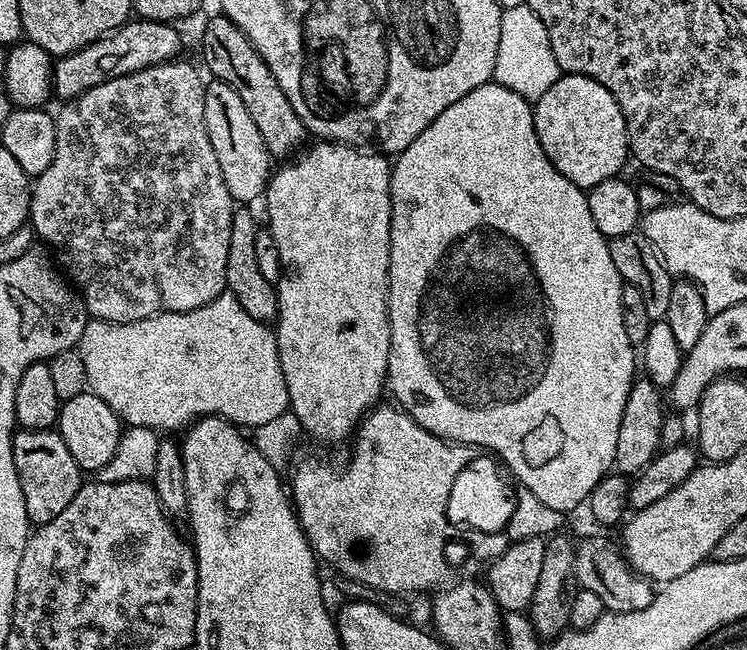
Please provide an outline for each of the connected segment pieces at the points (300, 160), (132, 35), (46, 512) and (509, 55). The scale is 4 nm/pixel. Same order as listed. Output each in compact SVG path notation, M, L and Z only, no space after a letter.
M316 142L316 145L309 152L301 151L295 158L281 163L284 165L281 168L279 165L273 171L268 182L268 190L262 197L262 204L268 207L266 231L274 238L274 246L278 246L278 254L280 255L280 279L276 284L274 331L282 374L286 378L290 411L297 416L298 422L301 423L303 431L308 436L310 434L314 439L321 440L324 444L340 444L348 435L349 439L357 431L358 425L368 415L373 405L377 403L375 400L379 398L380 391L382 393L385 391L388 378L388 355L392 345L390 322L388 321L390 206L392 205L390 178L392 177L392 164L387 155L368 151L372 150L361 150L356 146L337 144L335 142Z
M132 18L129 19L127 24L123 24L121 28L116 29L109 36L103 36L98 42L94 42L90 46L86 46L69 56L59 57L52 69L52 87L55 95L60 95L62 98L61 101L64 102L75 100L76 97L94 86L102 86L102 82L113 80L114 78L122 78L126 74L134 74L138 70L146 70L150 66L167 64L169 60L177 59L181 55L181 52L180 32L176 28L179 27L173 26L171 23L163 20Z
M17 431L12 437L12 453L29 521L39 526L58 518L58 514L62 514L62 510L70 506L74 494L78 494L82 483L82 469L78 466L78 462L74 462L59 431Z
M524 2L514 9L503 10L500 21L502 34L498 42L495 83L514 90L514 94L518 94L523 100L535 102L562 75L554 58L554 50L550 50L546 26L542 26L542 18L538 18L538 14L534 14L534 10L530 10Z

